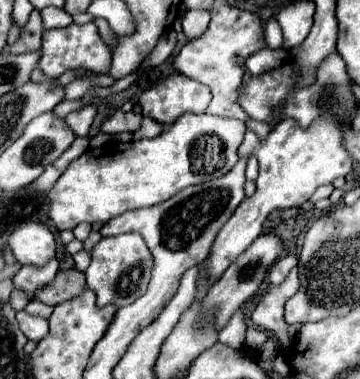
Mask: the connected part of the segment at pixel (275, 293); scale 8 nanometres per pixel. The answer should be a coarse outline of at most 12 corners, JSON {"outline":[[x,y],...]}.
{"outline":[[298,268],[284,284],[268,288],[252,322],[288,346],[284,304],[298,290]]}

